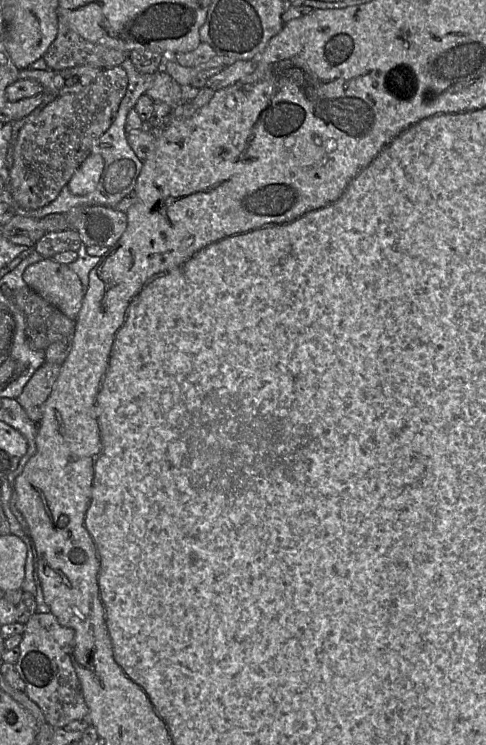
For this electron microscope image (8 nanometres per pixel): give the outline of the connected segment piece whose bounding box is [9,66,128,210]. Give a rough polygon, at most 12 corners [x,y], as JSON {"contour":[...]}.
{"contour":[[122,66],[57,97],[20,129],[11,195],[58,197],[113,123]]}

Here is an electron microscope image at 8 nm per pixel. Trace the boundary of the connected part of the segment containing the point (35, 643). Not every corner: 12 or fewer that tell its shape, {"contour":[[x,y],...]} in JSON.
{"contour":[[24,625],[16,669],[46,723],[88,720],[74,630]]}

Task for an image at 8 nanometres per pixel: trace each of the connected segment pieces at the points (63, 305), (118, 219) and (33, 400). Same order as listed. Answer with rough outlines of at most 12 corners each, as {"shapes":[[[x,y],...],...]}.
{"shapes":[[[68,265],[27,267],[30,289],[76,321],[84,291]],[[83,207],[75,230],[88,247],[113,247],[127,227],[126,213]],[[45,362],[16,398],[37,426],[61,365]]]}

